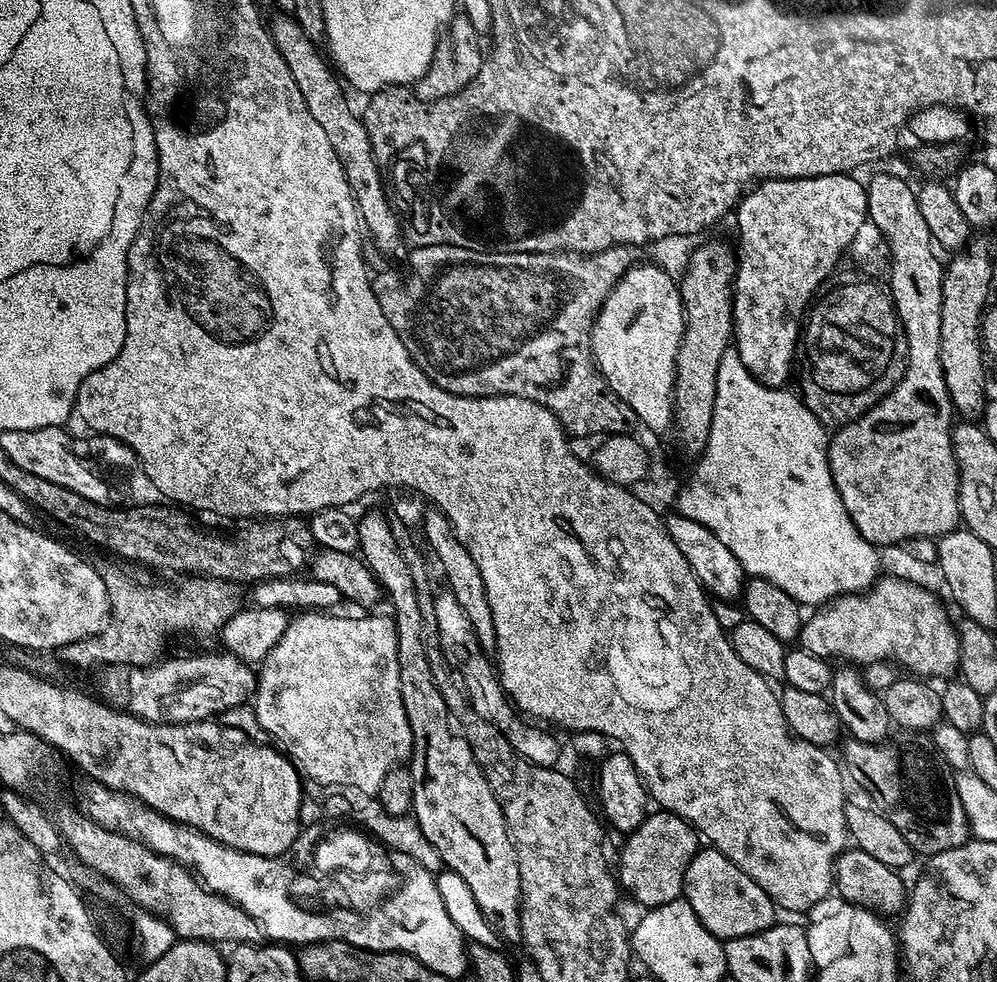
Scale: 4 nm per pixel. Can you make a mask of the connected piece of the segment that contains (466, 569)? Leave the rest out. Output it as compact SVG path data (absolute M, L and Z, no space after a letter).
M430 508L424 516L424 536L428 540L446 578L445 585L456 597L460 607L469 618L472 628L485 652L493 651L496 647L493 614L489 602L486 601L485 583L482 582L481 571L477 563L470 558L469 551L458 542L453 532L452 524L437 508Z

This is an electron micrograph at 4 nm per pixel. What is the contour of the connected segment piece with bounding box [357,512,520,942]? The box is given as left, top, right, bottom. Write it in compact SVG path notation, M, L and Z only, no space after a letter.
M368 512L360 516L357 523L359 555L372 569L380 583L383 595L392 599L390 615L398 634L398 682L402 690L402 706L406 706L406 718L410 718L412 731L412 754L410 767L414 778L414 802L411 815L418 822L422 834L438 850L441 865L447 871L458 874L470 886L478 901L478 910L496 927L496 933L505 941L520 940L520 875L516 846L508 833L508 824L504 820L504 810L496 799L494 790L488 785L484 769L478 766L466 738L454 727L452 715L448 713L446 702L440 689L430 674L430 658L426 658L426 645L422 642L422 613L418 611L416 582L410 576L409 567L394 542L391 522L387 515L380 512Z

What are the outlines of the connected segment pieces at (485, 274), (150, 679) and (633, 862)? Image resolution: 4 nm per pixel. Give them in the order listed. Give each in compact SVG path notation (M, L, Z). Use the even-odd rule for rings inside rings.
M435 244L425 248L413 247L412 257L408 260L408 279L400 280L396 272L384 272L374 280L376 297L394 330L400 333L402 342L414 358L414 362L442 390L455 396L521 396L530 398L546 410L550 410L560 423L564 431L576 436L598 436L605 434L627 433L631 424L637 423L636 415L609 390L608 384L600 375L600 369L594 366L592 358L592 322L600 312L600 307L606 302L612 287L626 275L628 269L637 263L637 249L626 244L617 244L615 248L607 248L601 252L580 255L575 252L476 252L472 248L450 246L449 244Z
M220 650L220 653L208 652L205 656L180 656L177 660L161 659L159 662L145 666L143 668L133 668L131 664L109 664L99 673L100 676L100 692L99 695L113 708L119 708L121 712L129 712L130 715L145 720L151 724L196 724L200 720L211 720L219 717L220 713L230 710L231 708L245 707L255 697L256 694L256 678L257 669L253 667L249 661L240 660L237 656L233 656L227 650Z
M653 811L633 832L627 833L620 852L618 884L641 904L641 909L657 908L666 902L681 899L686 866L695 858L702 840L695 828L672 812ZM656 812L656 813L655 813Z

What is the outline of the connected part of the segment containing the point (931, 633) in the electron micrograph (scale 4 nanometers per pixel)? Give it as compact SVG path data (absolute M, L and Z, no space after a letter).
M886 576L877 579L867 592L838 596L817 607L813 611L816 613L803 621L808 632L801 629L798 640L808 640L807 652L840 660L836 662L865 666L891 661L901 669L909 668L916 678L951 677L960 666L960 635L943 602L930 589L912 580Z

